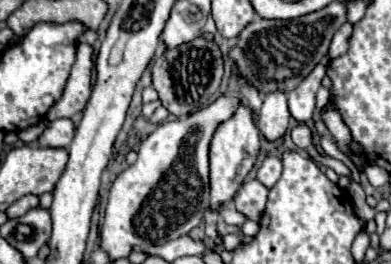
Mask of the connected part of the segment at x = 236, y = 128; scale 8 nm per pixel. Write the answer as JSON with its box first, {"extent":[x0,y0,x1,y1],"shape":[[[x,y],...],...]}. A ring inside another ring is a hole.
{"extent":[210,105,260,213],"shape":[[[240,105],[236,115],[224,121],[210,141],[210,211],[218,213],[218,207],[232,201],[232,195],[242,187],[246,175],[252,171],[260,153],[260,139],[256,121],[246,105]]]}

